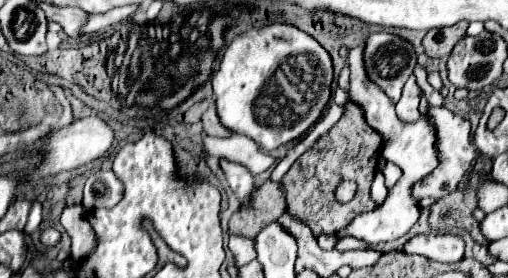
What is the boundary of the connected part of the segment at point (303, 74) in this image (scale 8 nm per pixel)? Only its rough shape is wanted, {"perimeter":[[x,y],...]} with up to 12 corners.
{"perimeter":[[272,23],[232,41],[222,125],[274,151],[330,99],[332,61]]}

